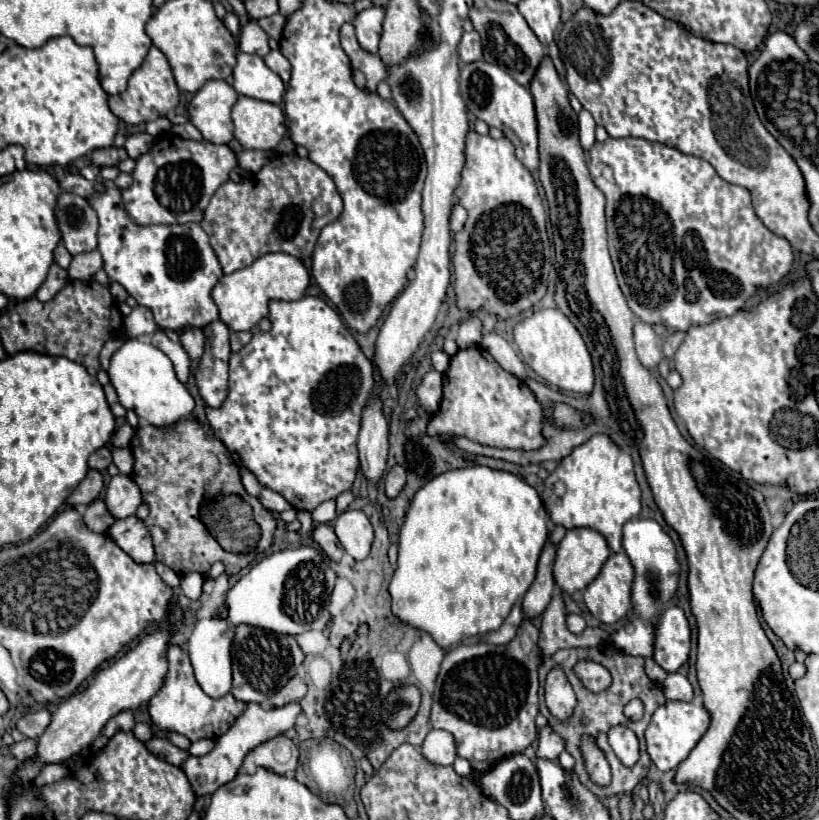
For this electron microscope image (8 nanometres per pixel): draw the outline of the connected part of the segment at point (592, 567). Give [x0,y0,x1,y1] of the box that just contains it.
[554,528,610,594]

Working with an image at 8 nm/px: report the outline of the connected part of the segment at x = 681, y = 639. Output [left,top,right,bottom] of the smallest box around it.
[654,606,690,672]

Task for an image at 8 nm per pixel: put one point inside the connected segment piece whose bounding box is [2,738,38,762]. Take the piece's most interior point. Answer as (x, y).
(26, 750)

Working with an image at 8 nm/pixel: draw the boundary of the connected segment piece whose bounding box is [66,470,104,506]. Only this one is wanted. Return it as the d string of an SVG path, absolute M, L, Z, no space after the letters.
M90 470L90 472L86 474L86 478L78 484L78 488L68 496L66 502L68 502L70 506L90 504L90 502L94 502L94 500L98 498L102 486L104 486L104 478L102 478L102 474L100 474L98 470Z

